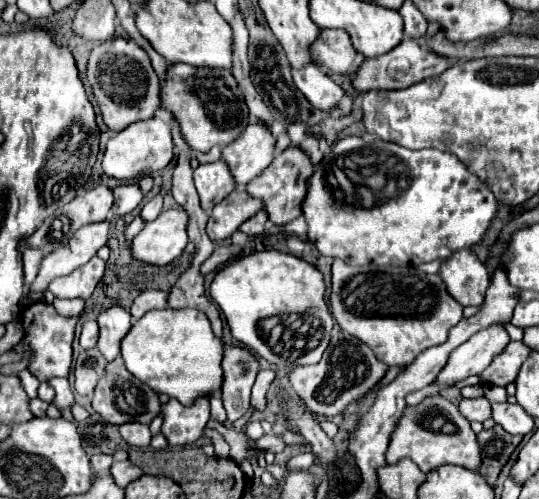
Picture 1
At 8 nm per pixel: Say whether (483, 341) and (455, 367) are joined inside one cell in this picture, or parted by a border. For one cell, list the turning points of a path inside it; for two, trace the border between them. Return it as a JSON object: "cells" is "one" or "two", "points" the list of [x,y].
{"cells":"one","points":[[468,354]]}

